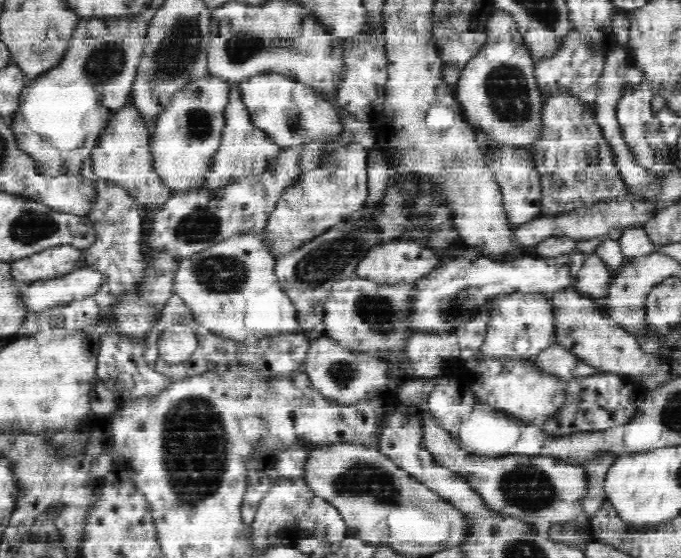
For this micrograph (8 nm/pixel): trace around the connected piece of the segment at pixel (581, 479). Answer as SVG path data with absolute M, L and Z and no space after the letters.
M423 408L423 410L425 447L434 455L436 461L467 480L482 497L487 508L498 511L504 516L523 521L532 532L544 540L549 540L550 528L554 524L571 520L572 517L579 516L584 512L582 501L589 494L589 488L592 486L592 480L590 480L589 472L586 472L585 467L569 461L562 461L560 458L550 455L510 454L510 456L486 457L478 456L476 453L466 453L458 441L454 440L447 430L438 426L438 423L434 423L426 409Z

